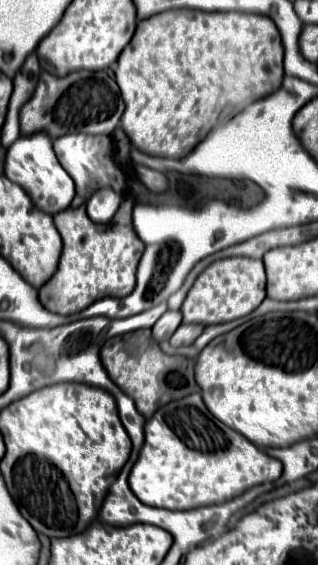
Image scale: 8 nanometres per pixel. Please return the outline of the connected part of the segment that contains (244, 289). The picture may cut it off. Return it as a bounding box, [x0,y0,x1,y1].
[181,257,265,325]

